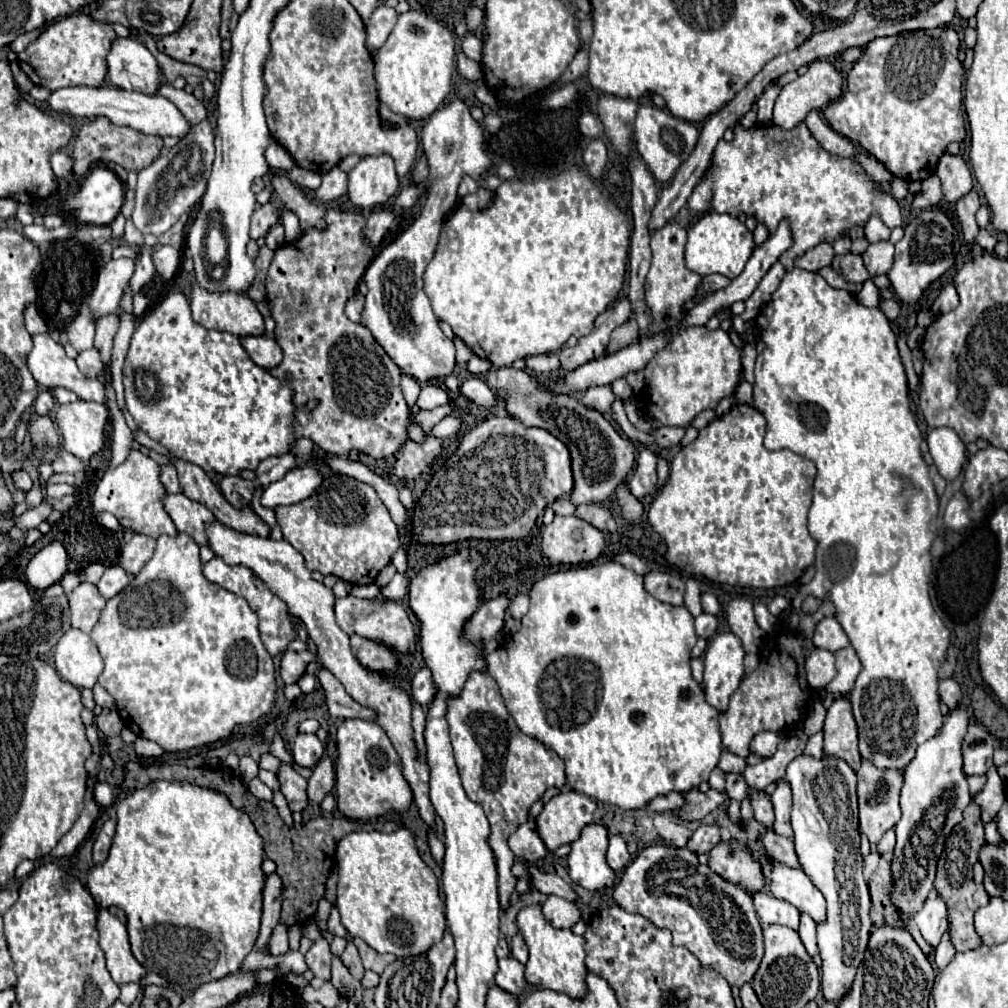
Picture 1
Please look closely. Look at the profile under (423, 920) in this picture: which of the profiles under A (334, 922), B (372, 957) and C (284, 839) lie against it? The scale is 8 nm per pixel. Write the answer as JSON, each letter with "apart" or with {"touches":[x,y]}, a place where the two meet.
{"A":{"touches":[340,919]},"B":{"touches":[374,949]},"C":{"touches":[337,844]}}

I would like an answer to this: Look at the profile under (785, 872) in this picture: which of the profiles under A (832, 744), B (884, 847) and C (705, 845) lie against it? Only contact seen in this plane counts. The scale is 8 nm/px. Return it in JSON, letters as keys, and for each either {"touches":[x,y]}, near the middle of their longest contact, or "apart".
{"A":"apart","B":"apart","C":"apart"}

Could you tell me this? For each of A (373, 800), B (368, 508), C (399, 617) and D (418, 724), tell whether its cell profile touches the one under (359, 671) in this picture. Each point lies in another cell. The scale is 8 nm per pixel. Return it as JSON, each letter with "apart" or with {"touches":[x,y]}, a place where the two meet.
{"A":{"touches":[399,757]},"B":{"touches":[298,552]},"C":{"touches":[336,621]},"D":{"touches":[412,734]}}

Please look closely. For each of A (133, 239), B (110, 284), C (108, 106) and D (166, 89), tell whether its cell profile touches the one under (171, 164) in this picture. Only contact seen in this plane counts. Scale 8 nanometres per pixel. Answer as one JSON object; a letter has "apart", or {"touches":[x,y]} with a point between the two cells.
{"A":{"touches":[136,227]},"B":"apart","C":{"touches":[186,133]},"D":{"touches":[200,121]}}

